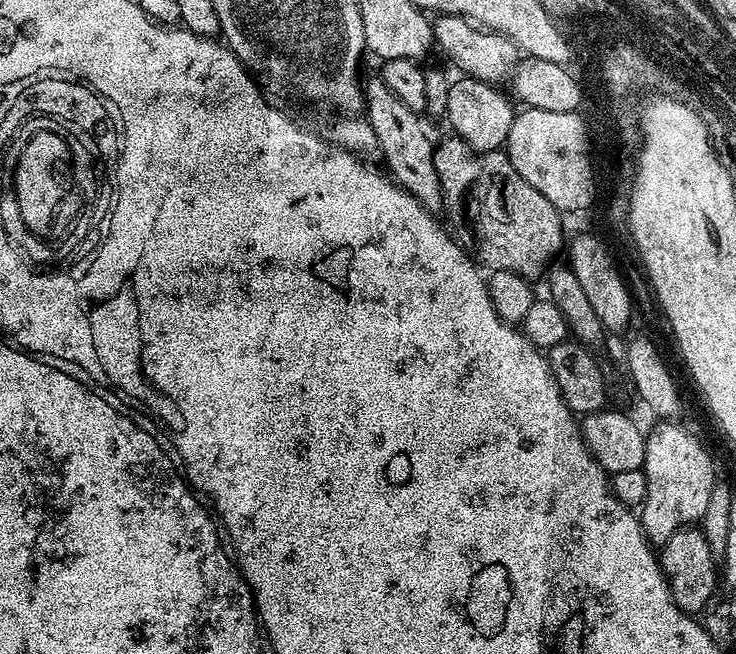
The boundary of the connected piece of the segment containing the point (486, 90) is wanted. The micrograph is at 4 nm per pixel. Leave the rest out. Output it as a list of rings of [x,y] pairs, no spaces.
[[[466,75],[456,79],[448,86],[446,121],[448,120],[449,126],[452,127],[451,131],[464,140],[473,152],[494,152],[503,149],[508,143],[510,126],[517,114],[517,109],[512,108],[513,101],[507,95],[504,97],[496,89],[499,87],[495,83]]]

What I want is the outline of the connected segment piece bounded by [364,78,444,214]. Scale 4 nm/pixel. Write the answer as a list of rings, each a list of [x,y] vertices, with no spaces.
[[[379,78],[364,84],[364,108],[366,119],[370,126],[374,126],[379,155],[384,156],[383,167],[390,173],[391,179],[411,196],[418,198],[423,208],[433,214],[439,213],[444,206],[444,195],[438,170],[434,170],[434,140],[428,137],[420,121],[421,113],[410,110],[410,106],[406,106],[406,102],[402,102],[402,98],[398,98],[398,94],[394,94],[394,90],[390,90],[390,86]]]

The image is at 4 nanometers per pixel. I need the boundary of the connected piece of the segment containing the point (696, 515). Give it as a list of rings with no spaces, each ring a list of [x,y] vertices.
[[[664,418],[652,429],[647,429],[644,445],[644,473],[646,474],[646,498],[638,509],[640,525],[649,544],[663,546],[679,528],[687,528],[700,522],[706,514],[711,491],[718,483],[712,456],[704,444],[682,425]]]

